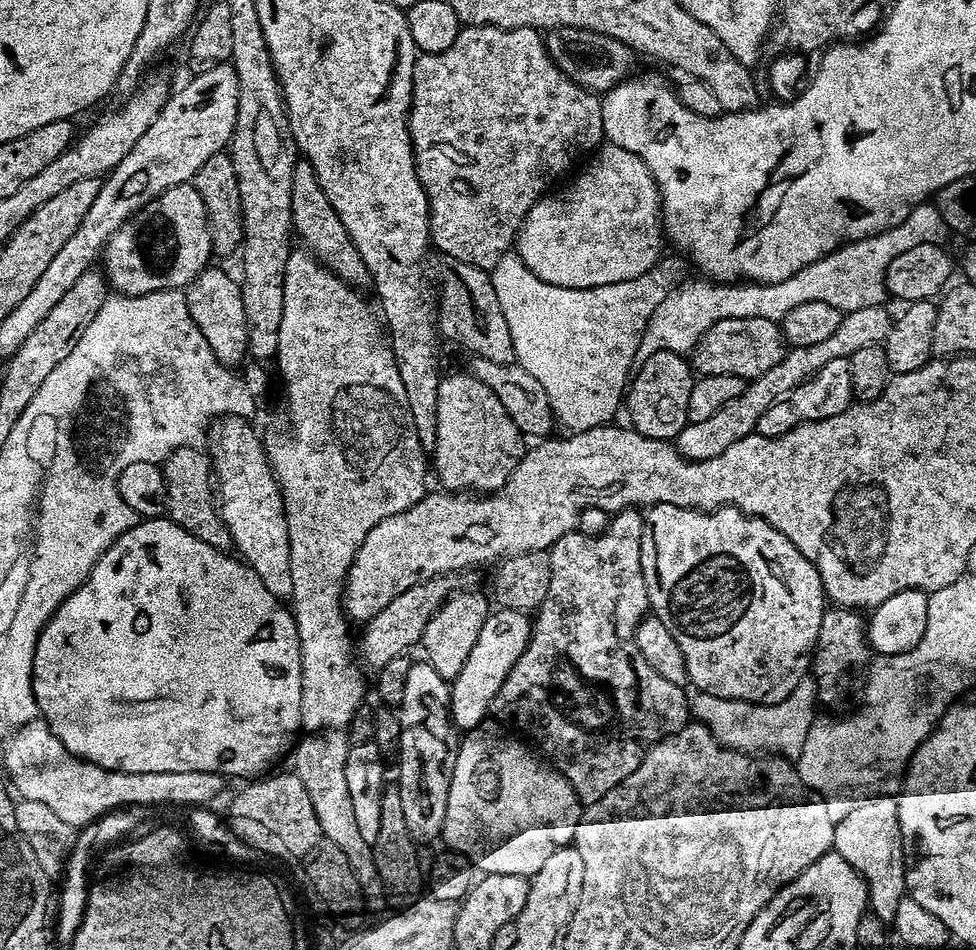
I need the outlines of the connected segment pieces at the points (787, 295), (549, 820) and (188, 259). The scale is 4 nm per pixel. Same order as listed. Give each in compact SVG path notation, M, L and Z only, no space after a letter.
M935 203L919 204L904 221L890 230L880 232L877 236L868 236L864 240L853 240L843 245L821 260L795 272L790 278L775 285L774 292L780 295L784 308L793 308L802 302L826 302L840 313L862 310L866 306L880 306L885 303L886 289L884 272L890 262L902 250L918 246L922 242L936 242L942 234L949 231L942 214L938 214Z
M488 718L478 727L463 733L454 762L450 798L446 802L442 840L448 843L445 845L451 851L466 854L466 858L470 858L481 873L522 874L531 878L535 872L542 870L542 865L550 859L554 850L562 850L572 844L581 811L580 799L574 794L567 778L541 759L523 739L506 730L505 725Z
M195 183L168 188L145 204L112 235L102 253L102 271L113 293L145 296L151 292L184 290L213 259L208 211Z

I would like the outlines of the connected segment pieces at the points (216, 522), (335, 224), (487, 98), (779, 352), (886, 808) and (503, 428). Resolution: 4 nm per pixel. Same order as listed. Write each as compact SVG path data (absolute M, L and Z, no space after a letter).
M196 446L176 448L162 461L162 471L167 519L174 521L182 530L194 534L194 538L206 542L211 548L231 549L232 536L222 522L214 499L214 477L209 457Z
M297 161L294 177L291 178L291 216L295 235L302 238L305 249L312 253L324 267L355 288L363 288L362 286L368 286L371 283L369 270L366 269L358 248L354 246L337 212L330 206L313 167L307 161Z
M468 20L461 23L454 38L450 38L448 44L442 45L441 48L421 47L413 55L411 64L408 65L406 95L402 100L402 123L404 140L408 144L408 153L410 158L416 160L416 173L420 179L420 185L424 188L424 193L428 196L430 240L435 251L437 248L438 251L444 252L440 254L449 260L466 262L470 266L478 266L485 270L492 269L499 260L509 255L516 234L520 230L520 223L524 220L530 206L534 206L534 202L553 187L551 184L575 162L576 156L578 160L584 149L596 143L600 135L600 113L597 101L592 100L595 99L569 84L567 79L545 59L538 47L537 37L530 27L506 28L499 23L479 23Z
M771 315L766 318L722 318L714 322L693 345L690 367L700 376L734 374L747 382L766 374L770 366L776 366L785 351L785 338Z
M870 794L866 800L860 801L858 804L854 805L852 809L849 810L848 813L845 814L844 817L837 819L834 823L834 842L832 843L832 851L837 852L842 858L846 858L846 862L850 864L864 879L864 885L866 886L866 890L868 891L868 908L874 914L881 919L881 922L885 925L891 925L892 919L894 918L894 914L898 912L898 902L902 902L902 898L908 891L908 887L906 886L906 870L908 867L904 864L904 839L902 838L902 832L900 827L898 826L898 806L896 805L896 796L890 794L890 796L872 796L876 794Z
M464 372L445 375L438 386L438 438L434 449L436 476L440 479L439 487L453 494L468 490L464 488L473 488L471 491L476 494L496 492L518 466L526 451L526 440L520 428L514 426L510 414L506 414L506 406L498 402L498 394L494 394L486 382L478 382L476 376Z

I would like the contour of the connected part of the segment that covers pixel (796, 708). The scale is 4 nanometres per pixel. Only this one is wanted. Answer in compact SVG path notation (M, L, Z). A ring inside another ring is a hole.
M812 678L800 680L789 696L775 700L773 704L751 704L705 692L696 692L690 700L691 715L706 725L713 738L725 748L749 754L779 754L785 758L799 757L806 734L817 719L816 708L816 684Z

